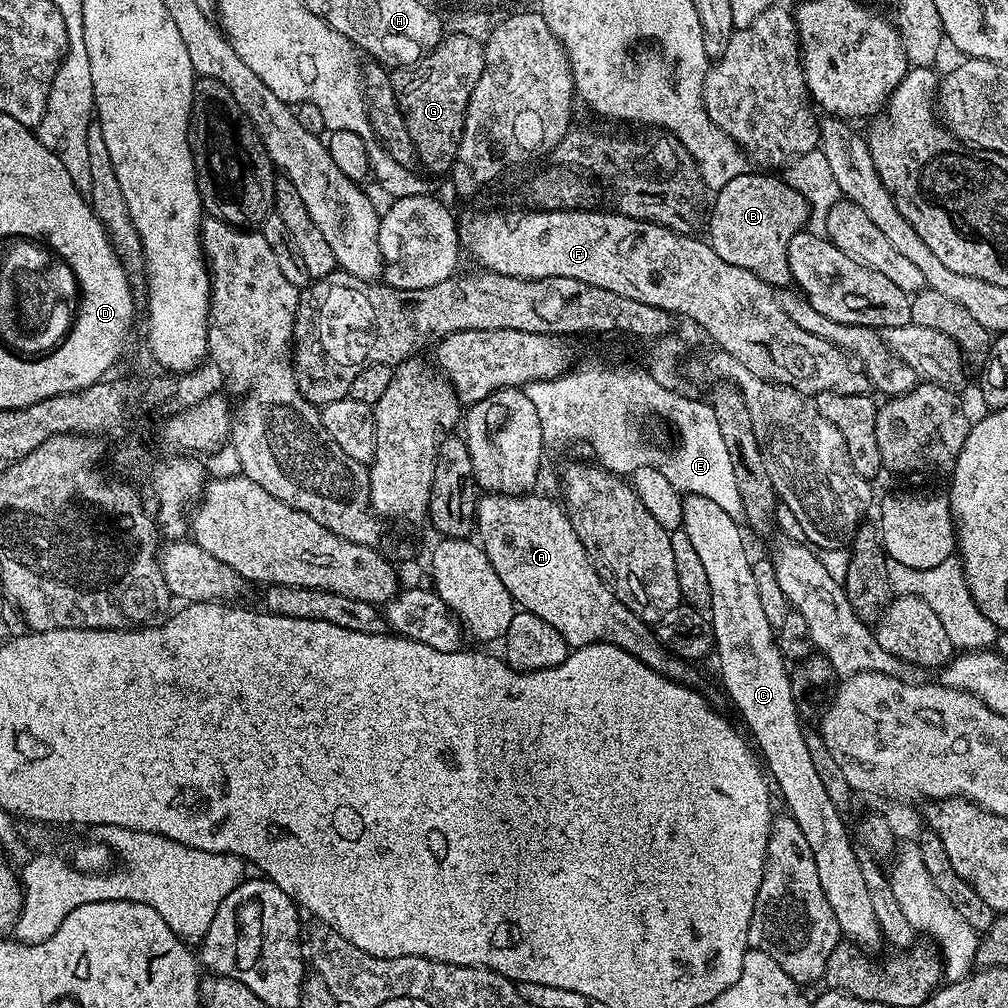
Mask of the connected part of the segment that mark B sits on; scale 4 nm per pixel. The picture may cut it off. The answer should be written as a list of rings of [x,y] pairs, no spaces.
[[[745,170],[745,172],[738,178],[730,178],[730,182],[726,182],[726,186],[722,186],[720,192],[715,193],[714,199],[711,201],[710,212],[712,208],[712,217],[707,217],[706,228],[708,224],[707,239],[710,241],[714,254],[718,254],[718,258],[722,258],[722,262],[730,262],[730,266],[742,266],[742,270],[750,270],[750,274],[758,274],[758,278],[762,278],[762,282],[772,285],[777,290],[784,290],[792,284],[792,275],[790,274],[790,258],[788,251],[790,250],[790,238],[794,238],[794,234],[805,231],[808,222],[808,200],[802,198],[802,194],[798,194],[798,190],[794,190],[794,186],[788,184],[787,179],[776,176],[763,176],[760,172],[752,172],[752,170]]]

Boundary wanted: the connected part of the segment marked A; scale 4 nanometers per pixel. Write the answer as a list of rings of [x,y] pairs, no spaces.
[[[488,492],[481,495],[476,502],[476,528],[478,543],[484,548],[490,566],[502,580],[502,585],[512,595],[513,600],[523,611],[538,614],[542,622],[550,622],[558,634],[568,643],[569,649],[590,646],[591,644],[613,644],[650,666],[658,674],[669,676],[671,680],[692,682],[696,672],[691,663],[673,656],[668,649],[660,645],[653,625],[648,624],[638,614],[634,614],[612,592],[609,581],[600,577],[600,572],[592,564],[586,546],[578,542],[574,526],[565,512],[563,503],[551,500],[548,496],[500,495],[499,492]]]

